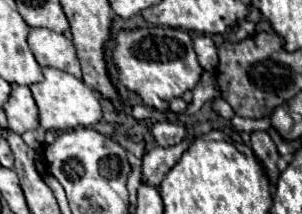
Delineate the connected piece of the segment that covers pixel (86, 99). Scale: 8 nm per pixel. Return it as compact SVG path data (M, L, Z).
M44 67L44 81L30 85L34 101L38 105L38 117L40 125L34 131L28 131L22 135L24 142L31 148L36 149L44 143L45 133L51 129L74 129L74 127L90 127L102 119L100 103L90 87L84 85L84 81L72 77L66 71Z

